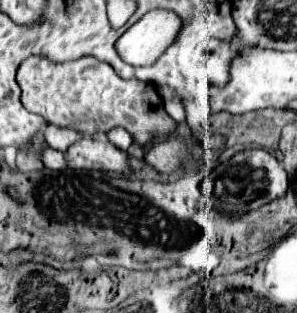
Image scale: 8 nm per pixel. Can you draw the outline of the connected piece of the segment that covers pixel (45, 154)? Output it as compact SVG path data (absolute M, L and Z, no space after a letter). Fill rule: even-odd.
M45 147L41 151L41 161L45 163L45 167L49 169L65 169L65 159L63 159L63 153L57 151L57 149L51 149L51 147Z

